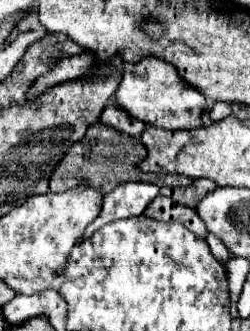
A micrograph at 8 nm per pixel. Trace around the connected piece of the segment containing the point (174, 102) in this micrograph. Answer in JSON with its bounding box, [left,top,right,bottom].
[115,57,207,129]

